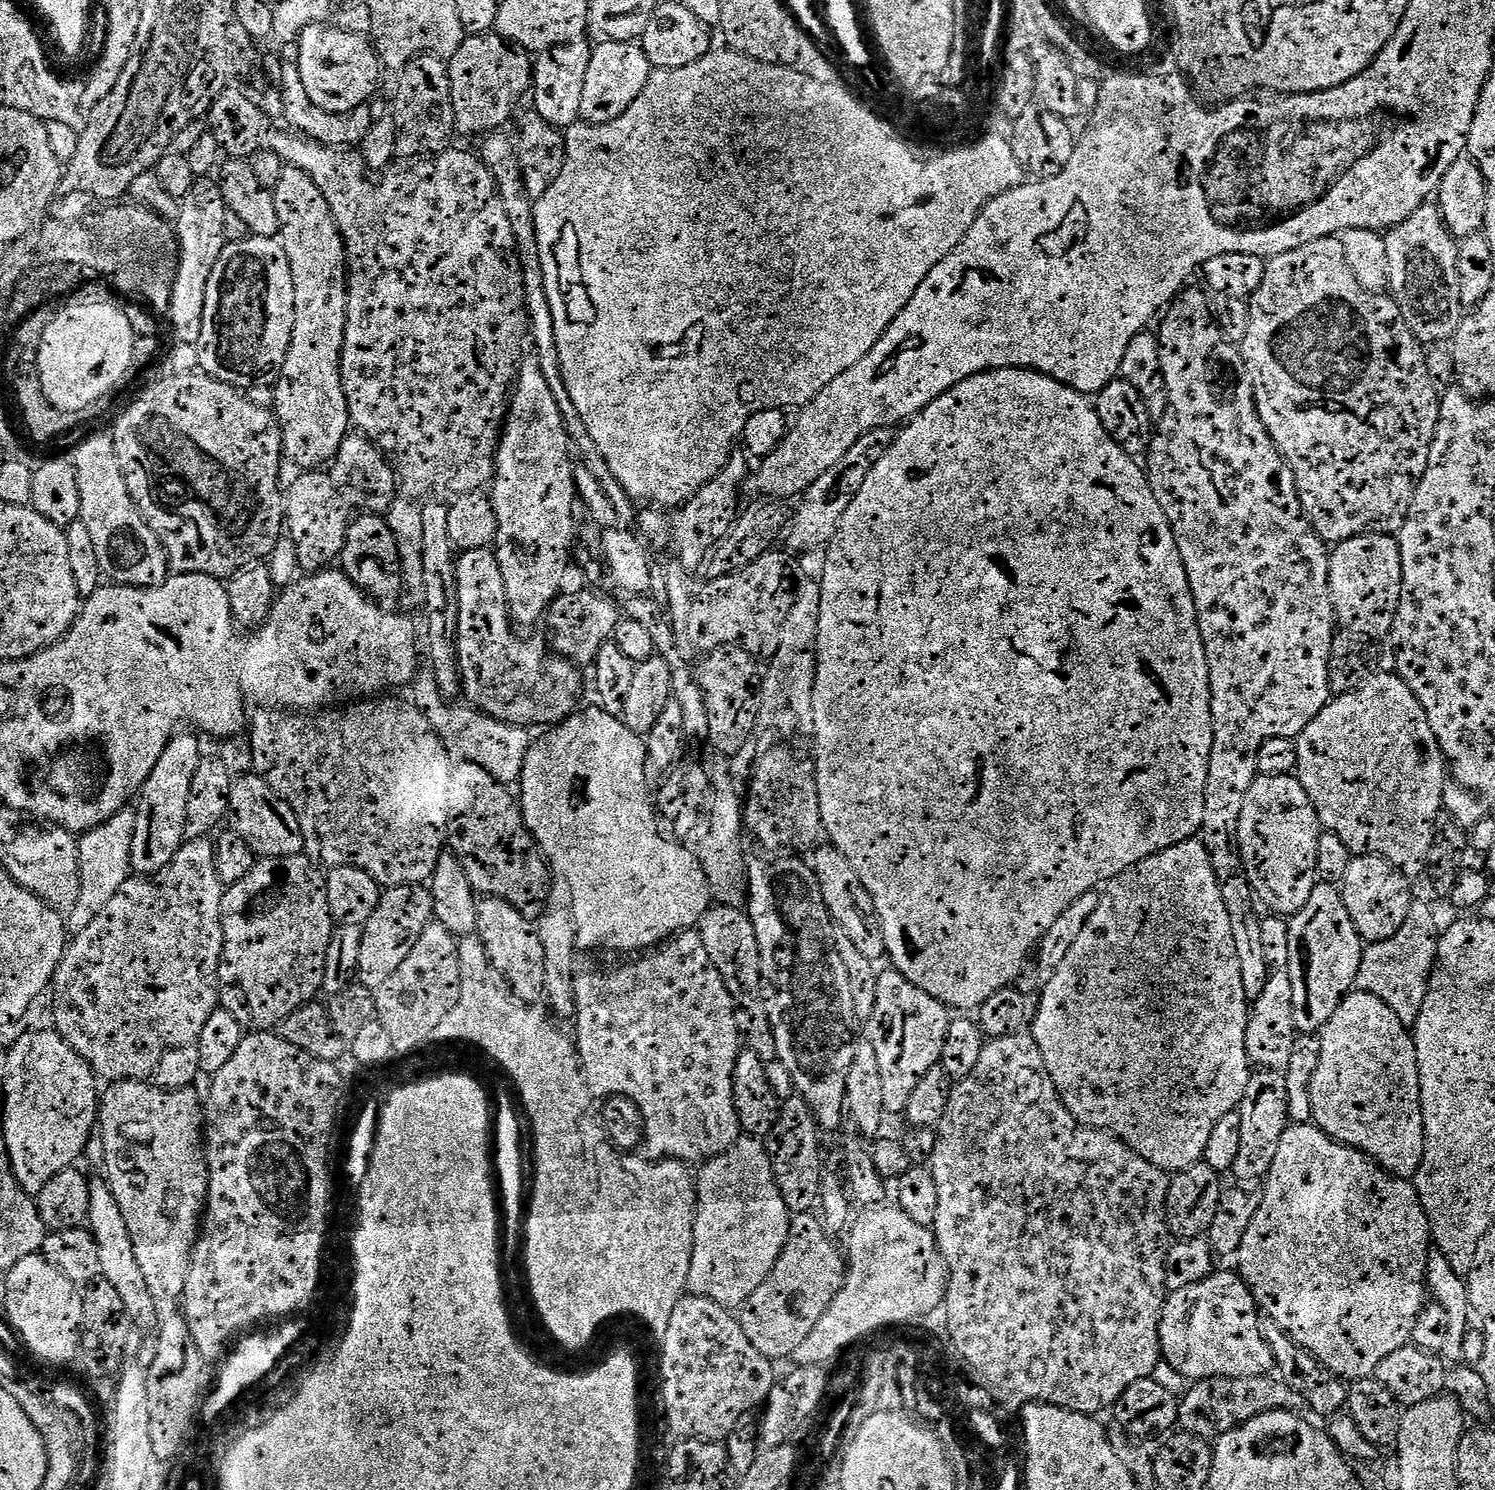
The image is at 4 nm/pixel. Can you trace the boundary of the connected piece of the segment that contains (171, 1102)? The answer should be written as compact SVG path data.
M117 1080L109 1083L108 1088L103 1089L102 1095L98 1100L98 1140L100 1136L100 1144L104 1147L104 1172L103 1175L108 1181L110 1190L114 1194L114 1202L118 1202L118 1210L122 1210L122 1218L126 1218L126 1230L130 1230L130 1242L134 1242L134 1255L138 1257L138 1266L142 1270L142 1275L146 1277L146 1286L150 1286L150 1294L155 1298L161 1305L168 1304L171 1300L179 1301L183 1297L184 1291L186 1290L186 1278L188 1277L188 1271L190 1270L190 1262L192 1261L192 1249L196 1247L198 1239L198 1233L202 1227L202 1213L204 1205L208 1199L208 1158L206 1155L206 1137L204 1134L204 1106L202 1103L201 1093L196 1093L195 1087L186 1087L180 1089L174 1089L168 1091L164 1088L159 1088L155 1083L145 1082L142 1080Z

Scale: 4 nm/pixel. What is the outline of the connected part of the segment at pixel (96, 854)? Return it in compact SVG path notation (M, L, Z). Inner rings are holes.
M132 806L119 808L109 820L102 822L97 828L91 828L79 837L78 870L80 871L81 888L78 890L78 902L66 913L69 933L75 934L86 930L98 914L102 914L102 906L118 894L122 882L130 879L132 863L130 862L130 842L134 840L134 818L136 809Z

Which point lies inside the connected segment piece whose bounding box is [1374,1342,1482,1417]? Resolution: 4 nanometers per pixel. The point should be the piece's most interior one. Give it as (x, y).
(1413, 1375)

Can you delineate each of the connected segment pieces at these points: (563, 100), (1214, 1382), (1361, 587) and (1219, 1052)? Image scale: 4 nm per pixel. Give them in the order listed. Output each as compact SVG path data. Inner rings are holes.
M585 39L558 45L539 53L533 65L532 97L535 113L558 129L566 130L581 119L583 87L592 57L591 43Z
M1276 1374L1250 1378L1215 1376L1198 1380L1179 1397L1179 1401L1179 1431L1209 1442L1215 1441L1216 1437L1230 1430L1242 1427L1246 1422L1250 1422L1250 1418L1258 1418L1258 1414L1274 1410L1300 1412L1305 1407L1303 1398Z
M1382 532L1355 536L1335 545L1328 561L1332 575L1332 601L1339 627L1359 636L1366 636L1373 642L1379 641L1379 636L1387 637L1394 626L1398 602L1402 598L1402 554L1399 539Z
M1193 838L1182 842L1178 846L1170 846L1170 850L1150 854L1150 858L1142 858L1142 862L1130 866L1130 870L1118 874L1114 879L1103 885L1098 910L1094 910L1094 914L1090 914L1090 922L1086 922L1086 926L1082 929L1082 935L1075 940L1074 946L1070 946L1066 958L1059 964L1058 970L1054 970L1047 977L1047 980L1048 985L1045 986L1044 993L1040 996L1040 1005L1037 1008L1035 1005L1034 1015L1030 1020L1030 1035L1038 1042L1038 1050L1042 1050L1042 1062L1046 1062L1046 1070L1050 1070L1050 1078L1054 1082L1066 1110L1070 1110L1070 1114L1074 1114L1074 1118L1079 1124L1085 1124L1088 1128L1097 1128L1123 1140L1126 1146L1130 1146L1130 1150L1134 1150L1142 1158L1146 1158L1146 1162L1158 1166L1163 1172L1175 1174L1201 1163L1204 1159L1206 1145L1210 1143L1210 1134L1213 1133L1214 1126L1218 1126L1218 1121L1221 1118L1226 1118L1226 1114L1239 1109L1242 1098L1246 1094L1246 1086L1250 1082L1254 1071L1254 1065L1249 1060L1248 1051L1246 1050L1246 1026L1248 1025L1248 1013L1250 1011L1249 985L1242 978L1242 965L1238 962L1238 946L1234 946L1234 934L1230 930L1230 913L1226 911L1226 902L1222 902L1220 883L1214 874L1214 866L1210 866L1210 854L1206 850L1203 839Z

